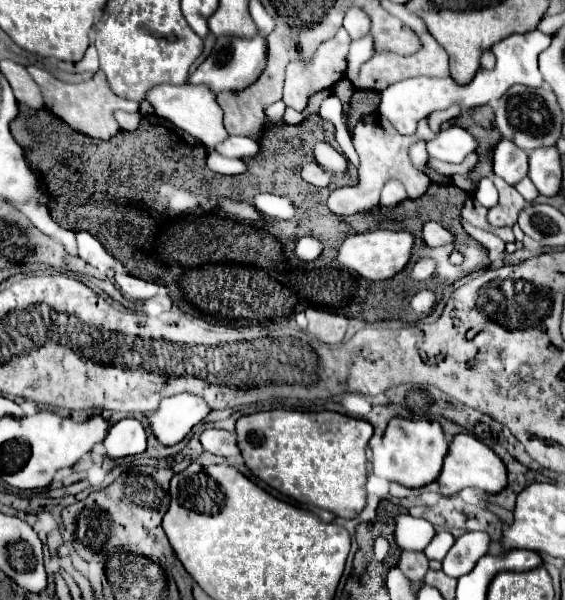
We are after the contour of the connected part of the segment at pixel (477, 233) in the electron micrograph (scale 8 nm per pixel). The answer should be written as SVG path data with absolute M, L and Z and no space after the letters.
M463 219L462 227L464 227L464 231L466 231L470 237L474 237L474 239L476 239L480 245L484 245L488 251L494 251L494 253L502 253L502 251L504 251L504 241L502 241L498 235L494 235L492 231L478 229L478 227L466 223Z

